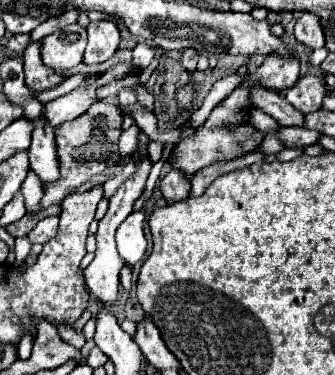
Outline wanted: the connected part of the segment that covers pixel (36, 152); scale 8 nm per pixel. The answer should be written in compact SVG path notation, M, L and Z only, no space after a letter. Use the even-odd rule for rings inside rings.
M39 124L35 136L31 140L29 166L41 178L43 184L51 184L59 180L59 160L57 160L57 144L55 144L55 130Z

